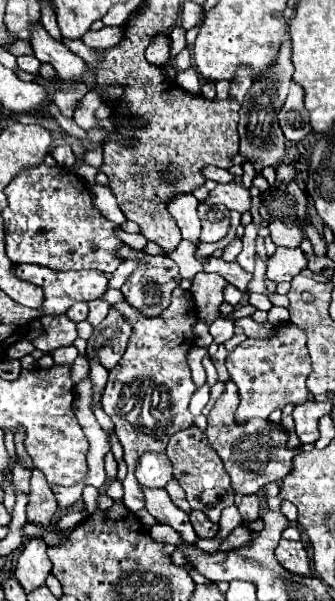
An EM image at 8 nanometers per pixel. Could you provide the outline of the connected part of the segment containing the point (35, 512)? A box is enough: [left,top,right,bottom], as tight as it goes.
[26,469,58,525]

